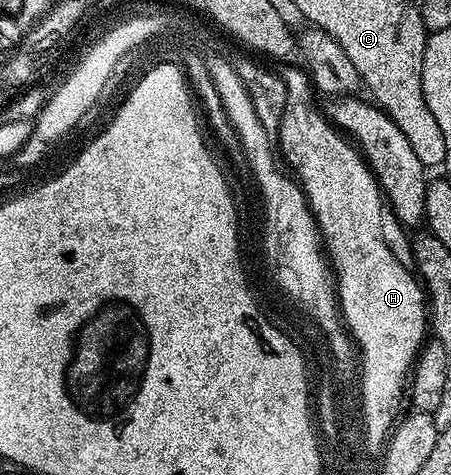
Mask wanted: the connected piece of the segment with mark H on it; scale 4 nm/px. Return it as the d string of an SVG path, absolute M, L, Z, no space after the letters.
M295 68L282 69L281 75L287 97L285 114L281 118L278 151L282 159L284 156L295 167L294 175L306 196L322 247L334 271L337 304L342 319L349 331L357 334L367 348L367 428L371 428L371 448L379 448L379 436L383 436L383 428L388 429L397 424L399 403L402 400L404 403L409 373L428 335L429 304L425 299L424 286L417 279L416 273L401 266L401 262L393 258L393 250L385 246L385 238L381 235L381 210L385 206L385 197L371 175L366 160L340 135L330 119L325 118L321 108L315 105L317 93L310 75L306 71L298 72Z

